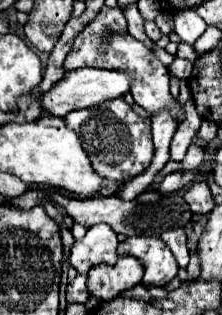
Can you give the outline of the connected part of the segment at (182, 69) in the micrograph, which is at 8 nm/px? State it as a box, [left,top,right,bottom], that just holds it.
[170,58,192,80]

